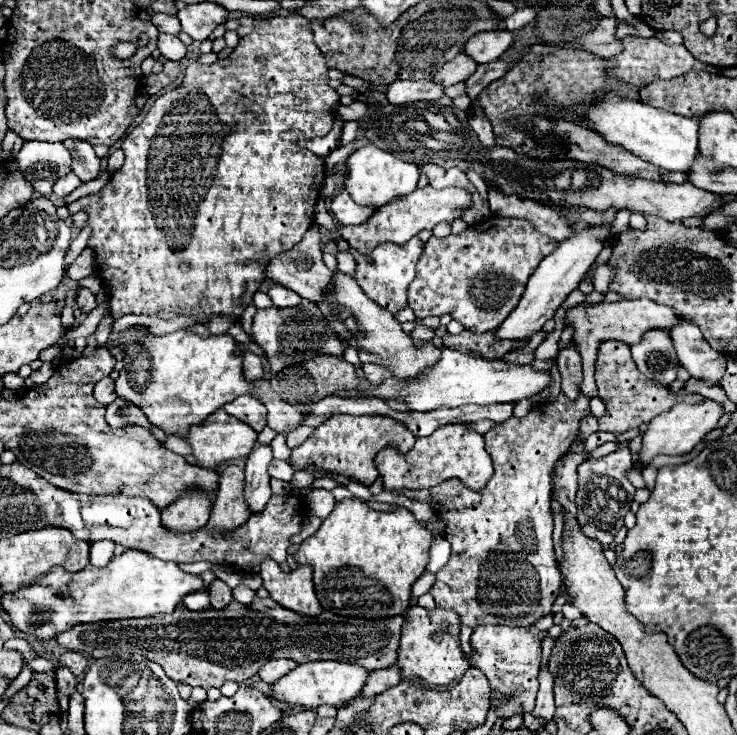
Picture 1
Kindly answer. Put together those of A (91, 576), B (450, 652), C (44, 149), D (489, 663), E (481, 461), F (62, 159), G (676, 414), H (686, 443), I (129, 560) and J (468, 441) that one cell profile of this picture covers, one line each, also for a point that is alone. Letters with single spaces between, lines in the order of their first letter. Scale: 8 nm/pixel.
A I
B
C F
D
E J
G H

